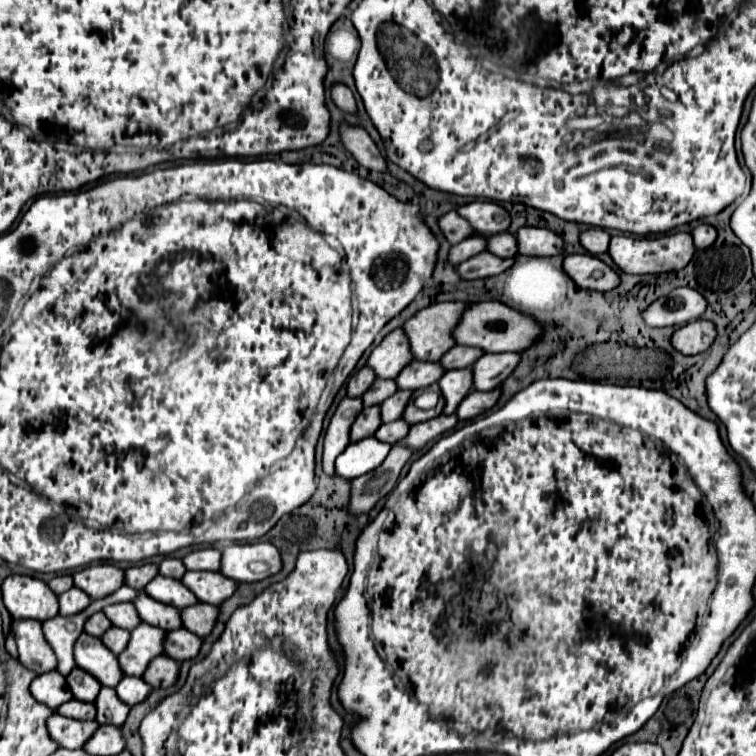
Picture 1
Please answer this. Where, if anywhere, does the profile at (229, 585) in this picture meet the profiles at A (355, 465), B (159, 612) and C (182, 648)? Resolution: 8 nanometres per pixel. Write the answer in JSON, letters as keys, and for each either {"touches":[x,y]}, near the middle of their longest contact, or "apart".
{"A":"apart","B":"apart","C":"apart"}

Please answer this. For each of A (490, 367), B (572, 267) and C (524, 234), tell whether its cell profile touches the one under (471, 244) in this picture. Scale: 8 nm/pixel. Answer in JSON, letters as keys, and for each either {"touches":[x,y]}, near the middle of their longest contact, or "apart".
{"A":"apart","B":"apart","C":"apart"}

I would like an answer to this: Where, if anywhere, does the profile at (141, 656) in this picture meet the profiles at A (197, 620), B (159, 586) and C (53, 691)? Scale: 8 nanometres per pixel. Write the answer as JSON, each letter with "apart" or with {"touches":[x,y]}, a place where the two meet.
{"A":"apart","B":"apart","C":"apart"}

